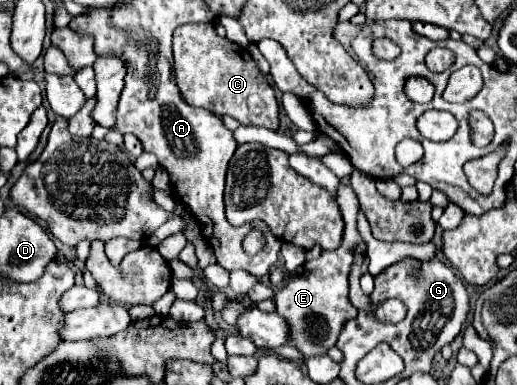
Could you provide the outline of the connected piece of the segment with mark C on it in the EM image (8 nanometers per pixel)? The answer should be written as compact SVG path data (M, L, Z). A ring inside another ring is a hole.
M212 22L210 24L184 24L174 32L174 74L176 74L178 88L190 106L206 108L218 116L232 116L240 124L246 124L246 126L250 124L250 126L264 126L270 130L278 130L278 104L266 76L258 70L250 52L242 48L240 44L220 38L214 32Z

